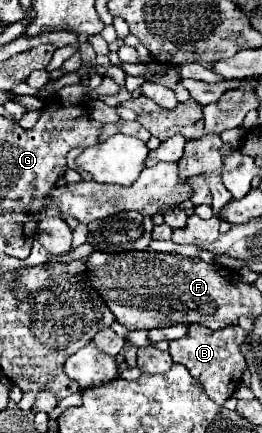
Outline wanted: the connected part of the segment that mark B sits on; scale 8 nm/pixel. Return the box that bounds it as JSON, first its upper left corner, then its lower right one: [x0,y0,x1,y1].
[170,323,246,405]

